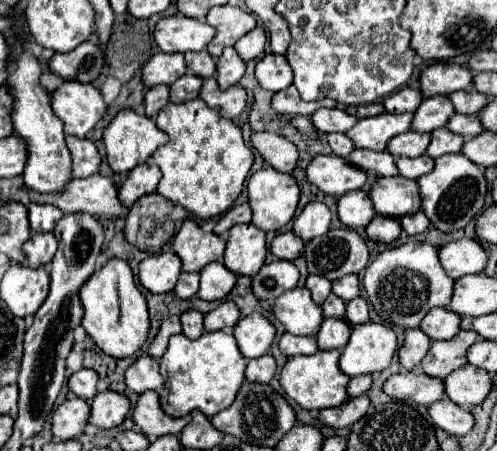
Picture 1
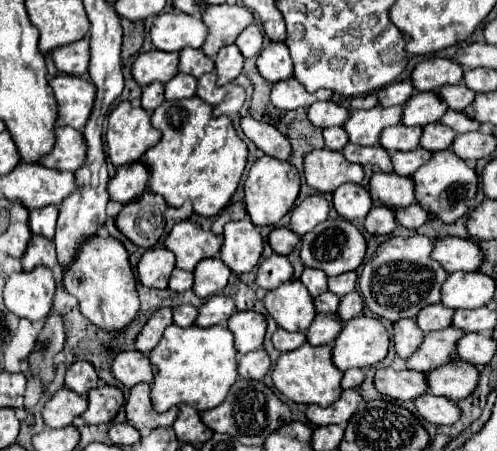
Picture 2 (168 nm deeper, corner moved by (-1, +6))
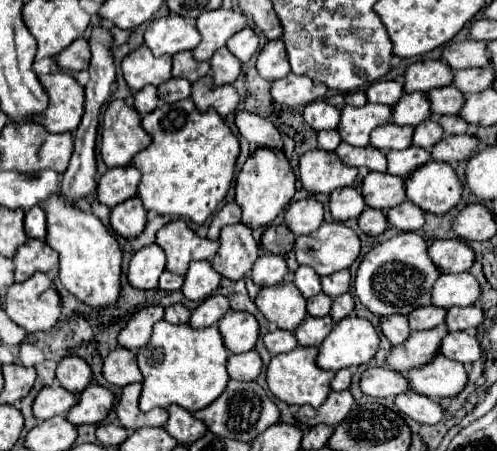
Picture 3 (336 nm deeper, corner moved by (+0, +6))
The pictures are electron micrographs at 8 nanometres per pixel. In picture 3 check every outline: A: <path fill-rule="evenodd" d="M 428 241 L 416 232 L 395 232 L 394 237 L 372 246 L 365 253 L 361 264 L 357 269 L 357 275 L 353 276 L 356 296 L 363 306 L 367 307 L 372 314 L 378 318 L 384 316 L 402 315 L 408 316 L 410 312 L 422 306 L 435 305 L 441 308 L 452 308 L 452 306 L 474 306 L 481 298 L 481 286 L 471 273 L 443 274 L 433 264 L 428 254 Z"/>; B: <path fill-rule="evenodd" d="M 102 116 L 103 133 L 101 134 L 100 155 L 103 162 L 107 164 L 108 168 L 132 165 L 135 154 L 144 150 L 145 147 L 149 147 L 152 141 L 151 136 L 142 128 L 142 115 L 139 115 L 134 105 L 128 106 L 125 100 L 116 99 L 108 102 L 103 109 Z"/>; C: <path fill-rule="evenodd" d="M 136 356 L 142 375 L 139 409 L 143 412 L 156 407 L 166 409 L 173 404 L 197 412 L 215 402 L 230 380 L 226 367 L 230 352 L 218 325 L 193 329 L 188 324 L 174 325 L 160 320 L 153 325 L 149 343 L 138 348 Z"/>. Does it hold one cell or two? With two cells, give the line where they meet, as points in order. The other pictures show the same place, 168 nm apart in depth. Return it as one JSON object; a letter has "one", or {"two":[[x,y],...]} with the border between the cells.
{"A":{"two":[[442,273],[434,281],[430,292],[432,304]]},"B":"one","C":"one"}

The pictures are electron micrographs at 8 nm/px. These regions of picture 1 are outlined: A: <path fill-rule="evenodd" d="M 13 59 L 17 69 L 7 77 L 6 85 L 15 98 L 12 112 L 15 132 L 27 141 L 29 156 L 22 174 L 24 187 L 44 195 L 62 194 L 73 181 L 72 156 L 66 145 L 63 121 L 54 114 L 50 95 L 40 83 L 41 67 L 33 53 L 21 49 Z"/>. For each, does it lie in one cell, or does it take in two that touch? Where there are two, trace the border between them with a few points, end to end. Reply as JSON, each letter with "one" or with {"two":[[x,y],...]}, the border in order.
{"A":"one"}

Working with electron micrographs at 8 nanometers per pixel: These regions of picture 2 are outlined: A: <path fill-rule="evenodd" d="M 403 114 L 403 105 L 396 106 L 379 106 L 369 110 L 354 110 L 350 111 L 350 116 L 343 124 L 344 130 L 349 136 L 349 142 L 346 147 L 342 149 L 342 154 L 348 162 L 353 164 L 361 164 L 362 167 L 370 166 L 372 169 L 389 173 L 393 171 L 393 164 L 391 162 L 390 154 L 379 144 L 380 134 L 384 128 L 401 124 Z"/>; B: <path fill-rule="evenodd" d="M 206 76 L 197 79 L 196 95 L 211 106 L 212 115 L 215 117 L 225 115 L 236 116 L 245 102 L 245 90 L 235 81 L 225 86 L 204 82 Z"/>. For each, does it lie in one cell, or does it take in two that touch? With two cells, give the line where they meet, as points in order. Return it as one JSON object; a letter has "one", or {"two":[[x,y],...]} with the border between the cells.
{"A":{"two":[[349,142],[351,141],[359,145],[378,144]]},"B":"one"}

